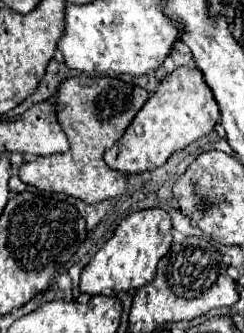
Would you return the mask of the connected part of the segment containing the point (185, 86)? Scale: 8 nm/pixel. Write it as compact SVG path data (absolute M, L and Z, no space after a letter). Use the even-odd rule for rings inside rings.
M180 66L164 82L160 82L158 90L134 116L120 142L104 154L106 164L124 174L140 174L146 170L154 170L162 166L174 152L210 134L218 118L218 104L214 100L212 90L200 76L200 70L192 66Z

